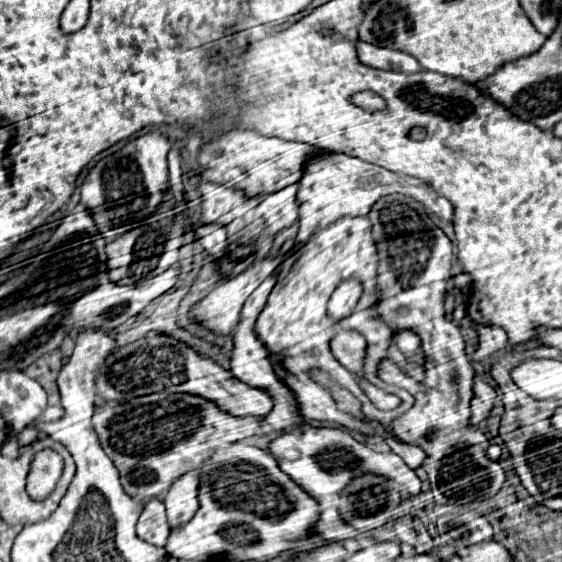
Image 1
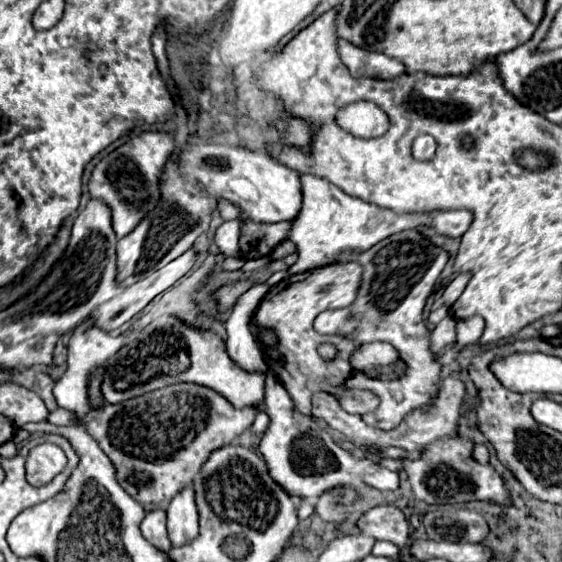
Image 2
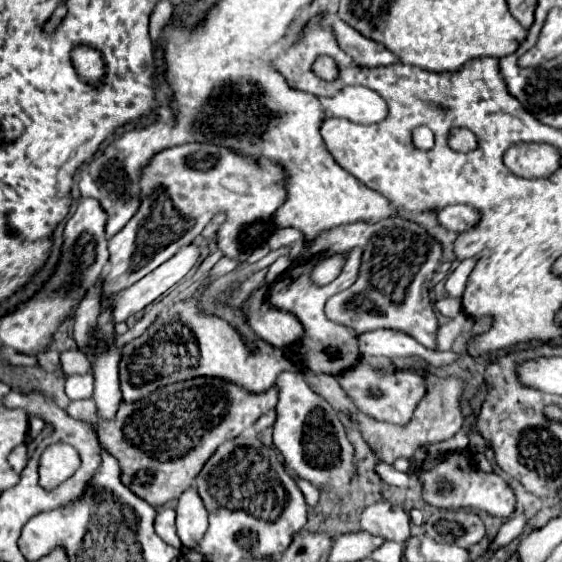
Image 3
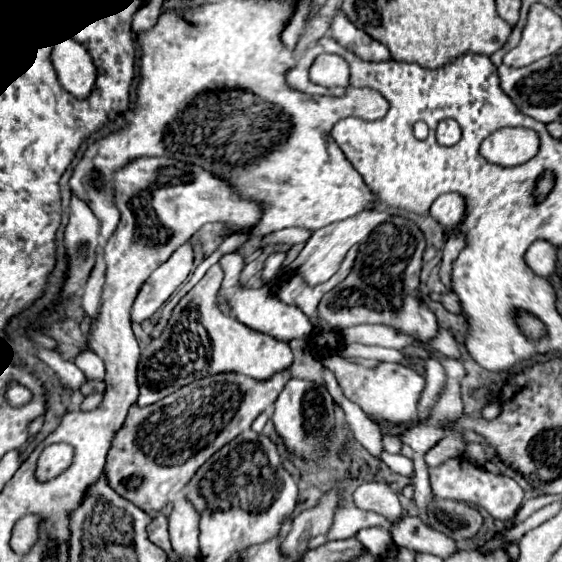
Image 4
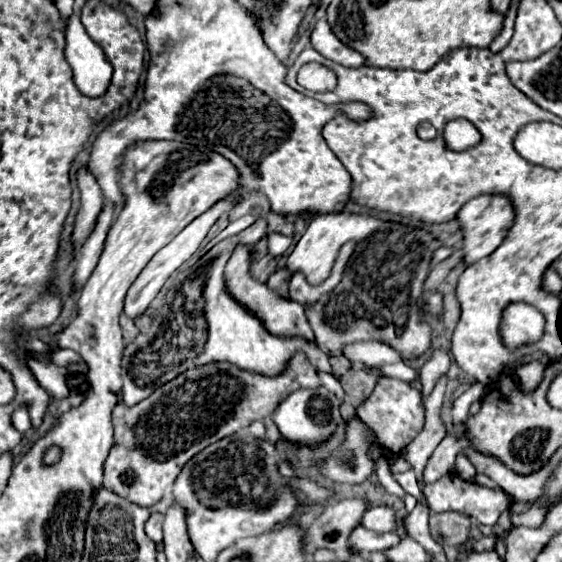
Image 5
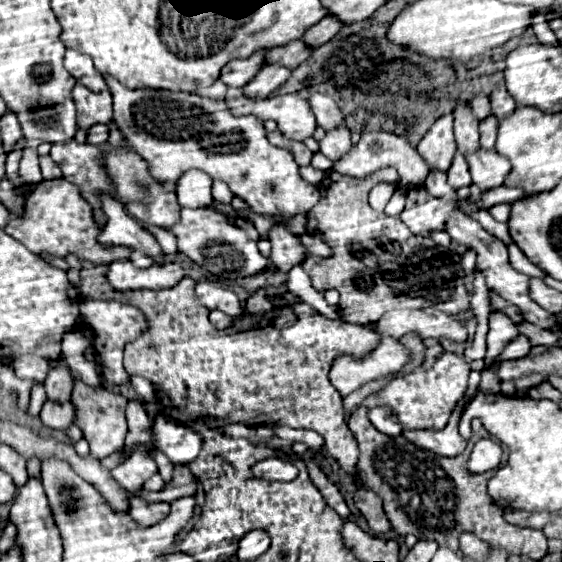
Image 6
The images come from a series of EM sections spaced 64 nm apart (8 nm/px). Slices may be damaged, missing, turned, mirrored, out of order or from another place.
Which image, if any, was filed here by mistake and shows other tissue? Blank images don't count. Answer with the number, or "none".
6

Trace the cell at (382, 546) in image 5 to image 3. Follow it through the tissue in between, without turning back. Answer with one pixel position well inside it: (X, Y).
(349, 548)

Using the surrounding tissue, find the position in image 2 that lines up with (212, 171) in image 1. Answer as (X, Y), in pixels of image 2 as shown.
(218, 178)

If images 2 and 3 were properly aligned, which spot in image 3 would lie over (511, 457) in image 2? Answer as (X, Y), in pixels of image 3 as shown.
(512, 459)

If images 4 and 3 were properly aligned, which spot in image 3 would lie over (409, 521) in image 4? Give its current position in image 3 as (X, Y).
(412, 538)

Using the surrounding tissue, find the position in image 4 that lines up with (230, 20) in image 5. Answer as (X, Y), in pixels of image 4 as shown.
(226, 24)

